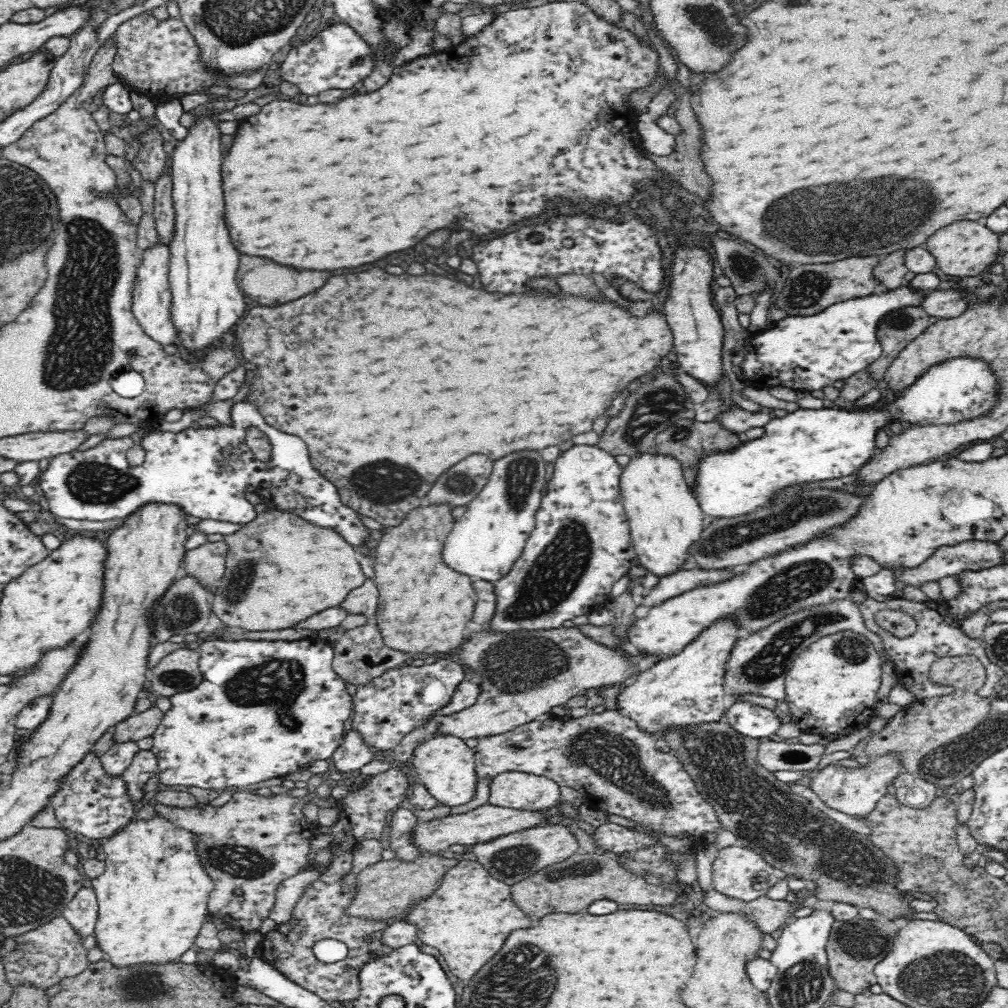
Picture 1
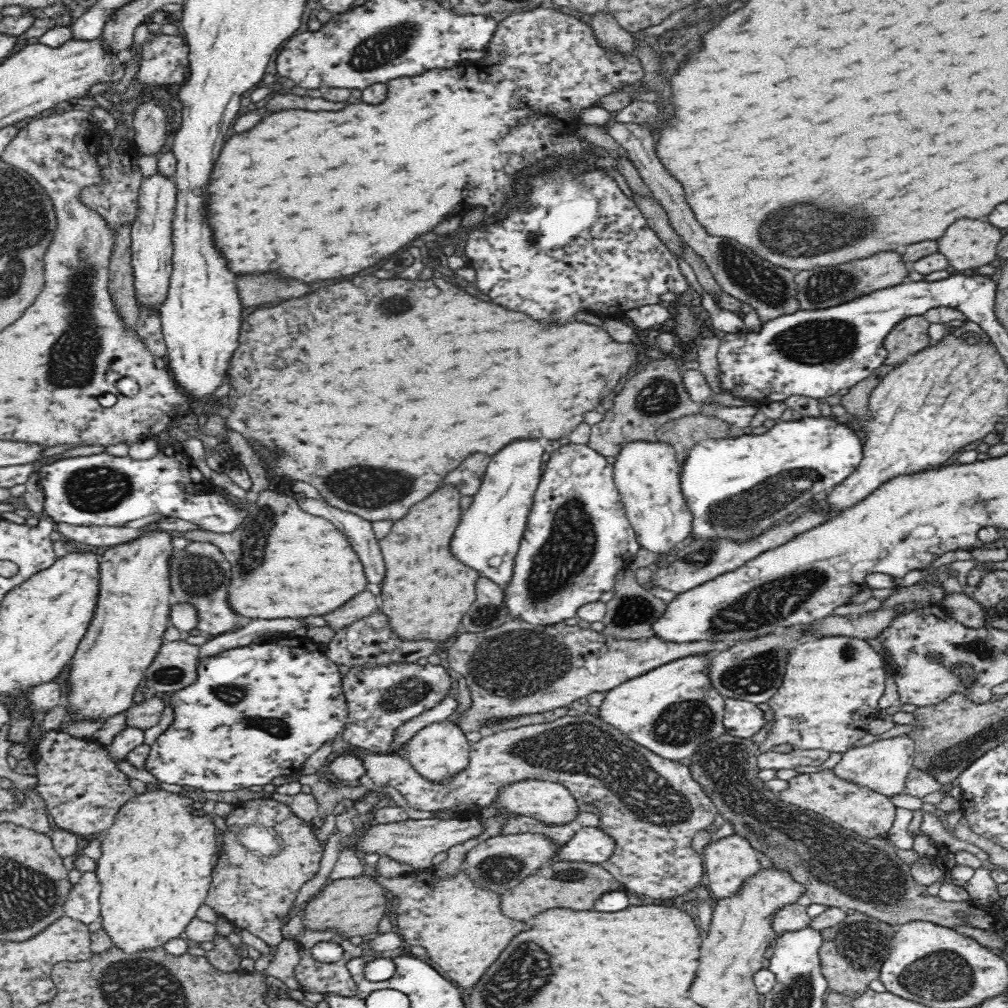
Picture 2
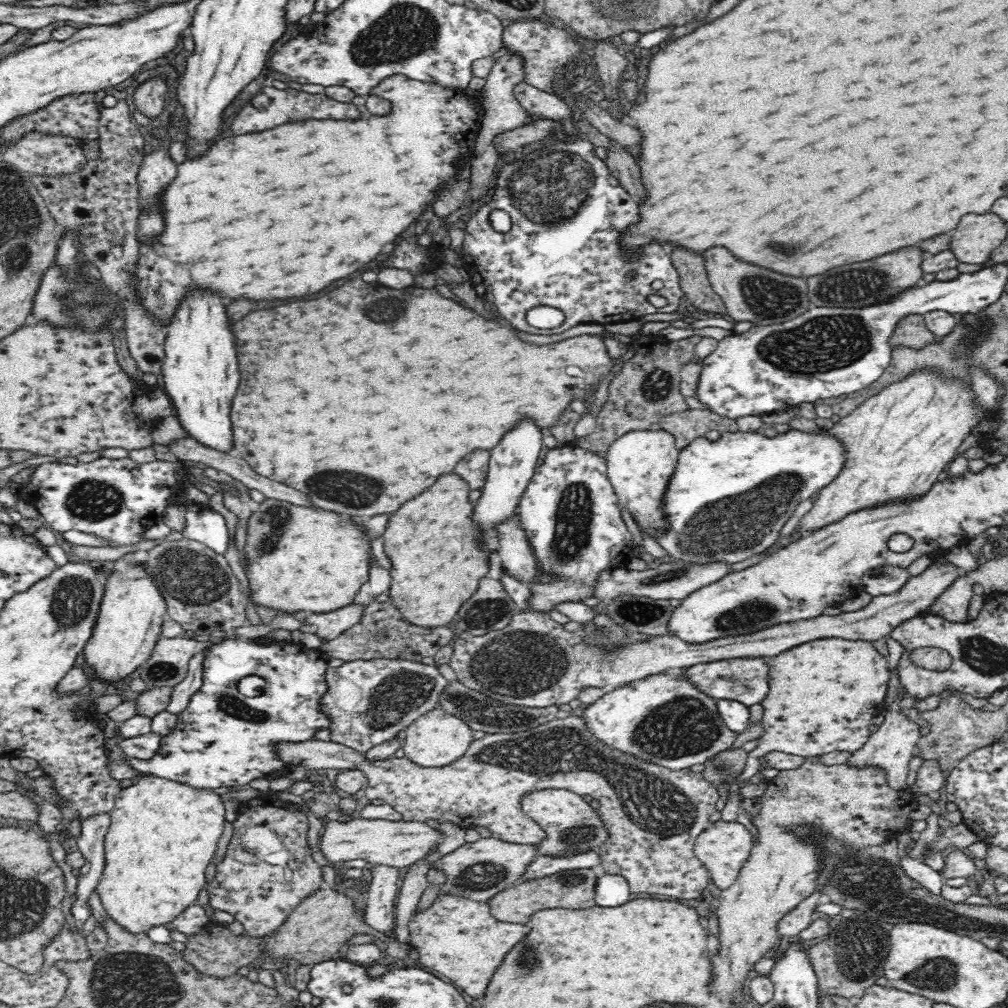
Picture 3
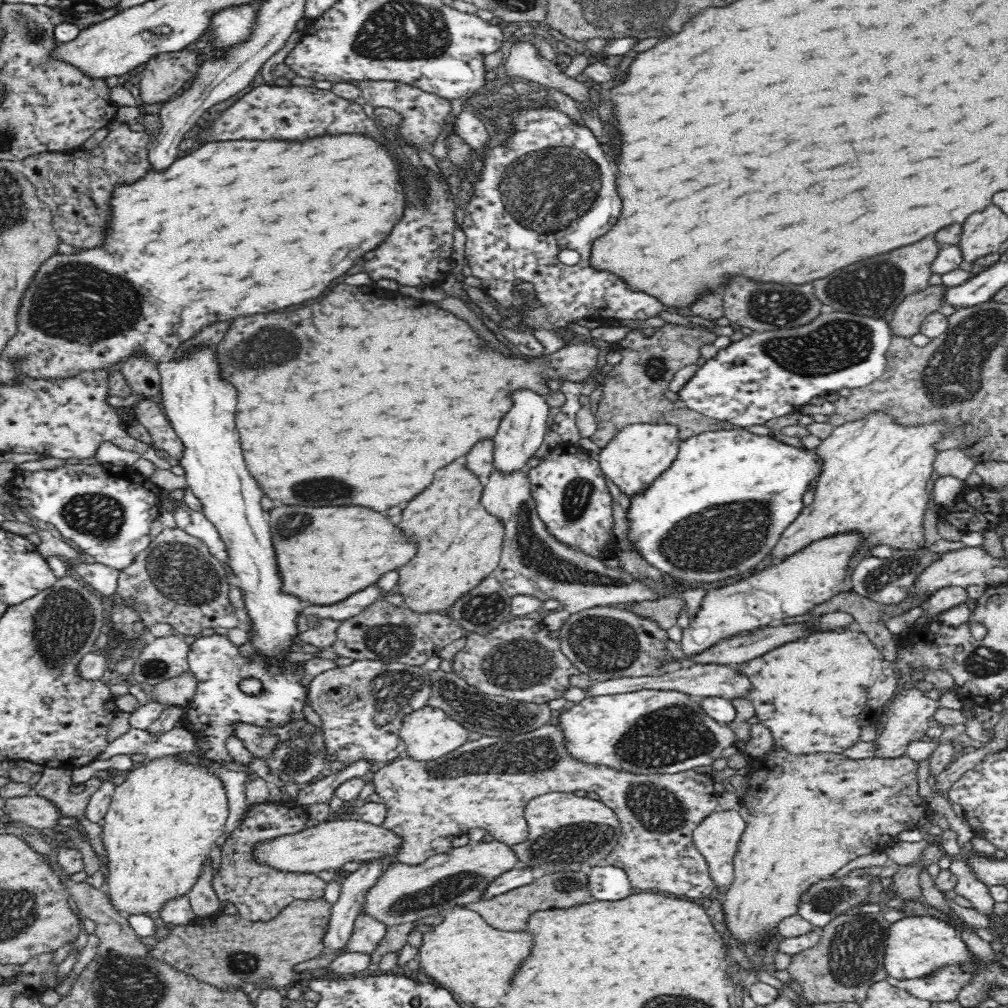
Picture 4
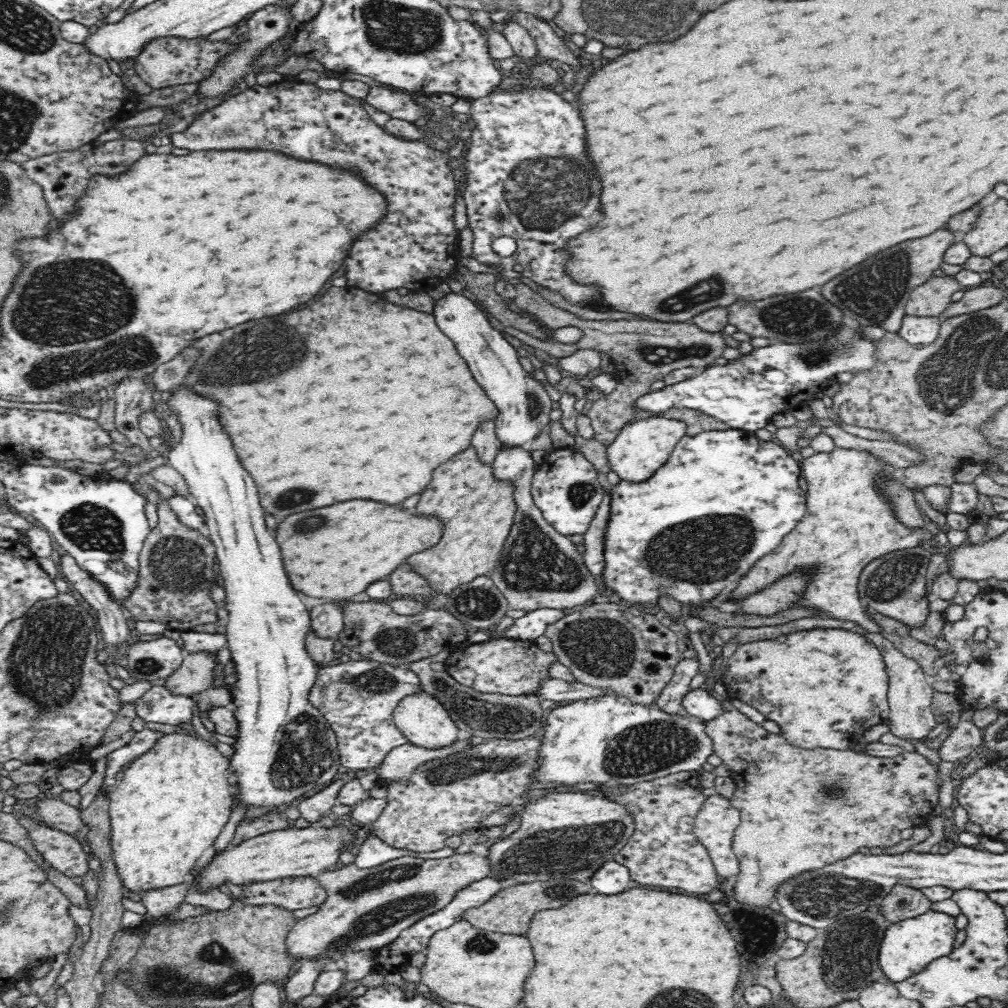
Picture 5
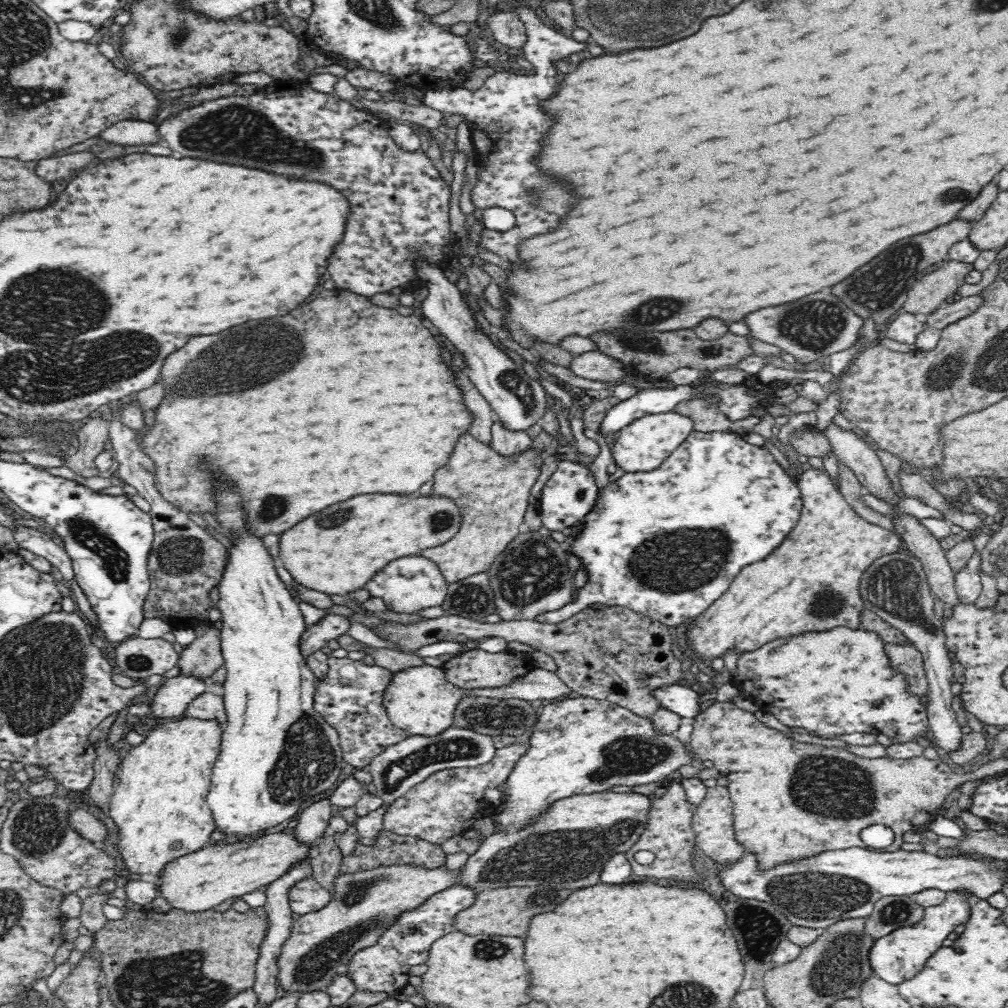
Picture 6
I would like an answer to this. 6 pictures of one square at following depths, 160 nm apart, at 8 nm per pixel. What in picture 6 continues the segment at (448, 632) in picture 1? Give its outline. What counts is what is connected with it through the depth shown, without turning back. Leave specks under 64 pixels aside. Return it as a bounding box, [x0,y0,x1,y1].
[421,434,545,582]

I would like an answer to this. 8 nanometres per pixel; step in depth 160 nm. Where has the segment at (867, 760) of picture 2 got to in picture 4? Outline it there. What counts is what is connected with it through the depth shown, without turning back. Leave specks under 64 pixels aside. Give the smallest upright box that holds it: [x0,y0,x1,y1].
[876,681,965,758]

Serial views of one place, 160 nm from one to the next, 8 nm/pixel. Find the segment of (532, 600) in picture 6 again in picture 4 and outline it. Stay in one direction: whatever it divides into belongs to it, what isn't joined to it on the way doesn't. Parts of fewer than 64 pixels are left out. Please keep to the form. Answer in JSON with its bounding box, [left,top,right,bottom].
[481,467,662,615]

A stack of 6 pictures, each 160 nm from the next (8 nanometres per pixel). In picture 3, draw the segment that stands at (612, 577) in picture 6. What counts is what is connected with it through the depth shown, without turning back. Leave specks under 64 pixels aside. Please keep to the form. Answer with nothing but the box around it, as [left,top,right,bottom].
[654,429,844,565]

